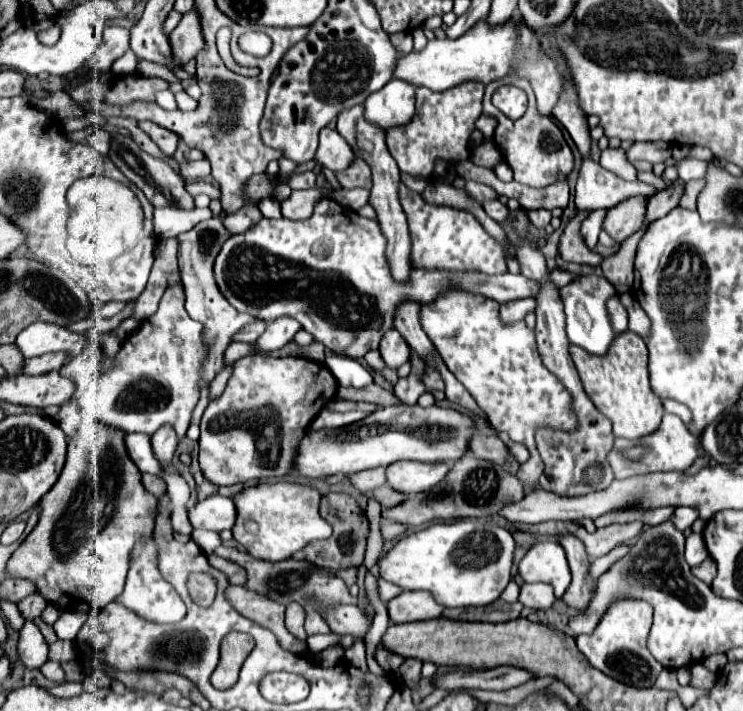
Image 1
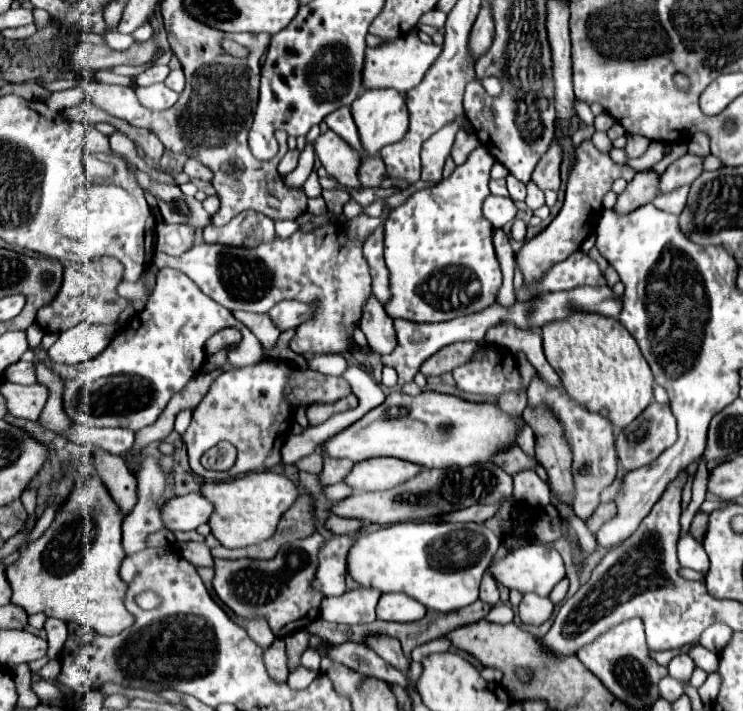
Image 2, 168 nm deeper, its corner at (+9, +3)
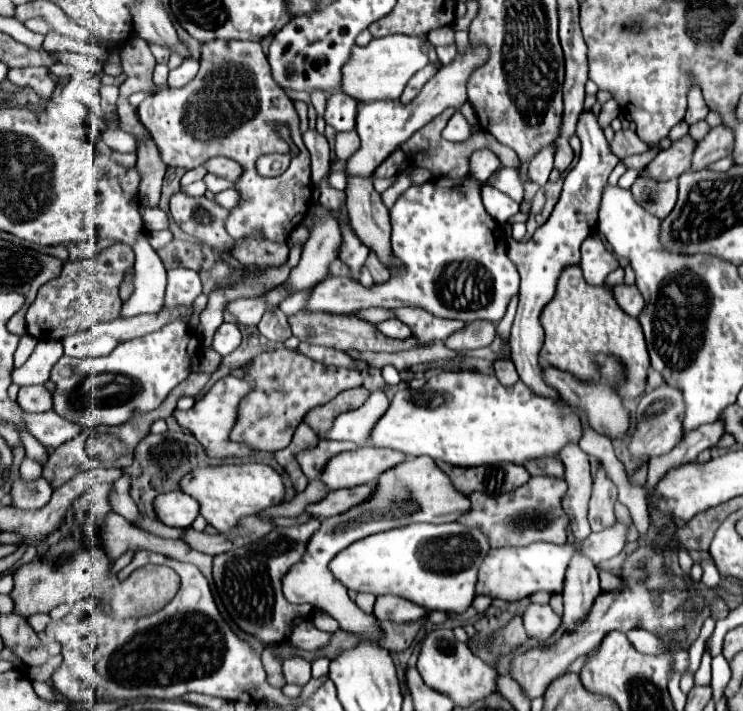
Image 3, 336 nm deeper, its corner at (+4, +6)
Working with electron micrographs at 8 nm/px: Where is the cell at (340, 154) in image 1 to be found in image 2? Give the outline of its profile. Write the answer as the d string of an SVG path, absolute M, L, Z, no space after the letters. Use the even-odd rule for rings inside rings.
M332 130L320 134L314 148L318 158L322 160L322 166L332 178L336 178L342 186L350 190L360 188L358 168L360 168L362 156L358 154L358 150L354 150L348 142L344 142Z

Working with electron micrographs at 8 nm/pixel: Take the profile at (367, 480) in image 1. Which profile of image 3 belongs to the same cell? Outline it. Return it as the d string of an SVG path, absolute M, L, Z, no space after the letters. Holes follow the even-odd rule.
M319 441L317 447L301 451L297 455L297 461L299 461L305 477L309 481L313 481L313 479L321 477L321 473L325 471L325 467L327 467L329 459L333 459L333 455L339 455L341 451L353 451L353 449L359 449L359 445L351 443L351 441Z

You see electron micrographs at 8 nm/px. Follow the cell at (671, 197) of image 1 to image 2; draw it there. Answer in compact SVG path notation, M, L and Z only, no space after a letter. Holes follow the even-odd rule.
M690 152L678 158L676 162L672 162L660 178L660 192L668 192L668 190L674 190L676 186L694 182L702 174L702 162L704 162L702 156L696 156Z

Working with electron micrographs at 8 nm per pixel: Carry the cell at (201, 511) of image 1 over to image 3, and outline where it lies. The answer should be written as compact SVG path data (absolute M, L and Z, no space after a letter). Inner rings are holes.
M179 489L171 493L163 493L155 499L157 519L169 527L179 527L179 529L189 527L197 519L199 509L201 505L197 503L197 499L193 499L191 495Z

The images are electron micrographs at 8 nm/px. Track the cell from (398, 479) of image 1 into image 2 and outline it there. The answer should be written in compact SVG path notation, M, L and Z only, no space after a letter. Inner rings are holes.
M368 458L356 462L344 482L352 488L352 492L374 492L388 490L408 478L414 478L418 472L418 464L400 458Z

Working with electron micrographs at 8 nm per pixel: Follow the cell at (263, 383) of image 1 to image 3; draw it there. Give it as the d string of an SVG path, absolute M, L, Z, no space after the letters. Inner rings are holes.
M223 377L219 379L189 411L175 411L175 419L179 421L179 425L187 431L191 431L195 435L195 439L201 443L201 447L205 449L205 453L209 457L215 459L227 459L227 457L249 457L251 453L255 453L255 449L251 449L249 445L241 445L241 443L229 443L229 433L237 423L237 407L241 403L241 399L253 389L251 383L237 379L237 377Z

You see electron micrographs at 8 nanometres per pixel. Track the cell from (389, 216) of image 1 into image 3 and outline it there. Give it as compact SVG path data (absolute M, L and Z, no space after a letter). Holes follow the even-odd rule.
M339 91L327 99L325 121L335 131L353 131L355 117L357 117L357 101L351 95L345 95Z

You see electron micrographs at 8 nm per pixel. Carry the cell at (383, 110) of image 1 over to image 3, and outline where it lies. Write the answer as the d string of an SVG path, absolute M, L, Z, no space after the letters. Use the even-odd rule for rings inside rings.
M469 43L465 55L457 55L449 65L443 65L439 75L435 75L429 81L429 89L421 91L417 95L417 99L413 99L411 103L401 103L399 99L375 99L375 101L359 103L359 107L357 107L357 133L361 139L361 147L349 159L349 163L345 167L347 173L361 175L361 177L373 175L373 171L383 163L383 159L389 157L389 153L399 149L401 143L405 143L415 131L425 127L433 117L443 113L447 107L459 109L467 101L465 83L469 79L469 73L473 73L475 67L479 67L487 59L489 59L489 49L481 47L481 43L477 43L477 45Z

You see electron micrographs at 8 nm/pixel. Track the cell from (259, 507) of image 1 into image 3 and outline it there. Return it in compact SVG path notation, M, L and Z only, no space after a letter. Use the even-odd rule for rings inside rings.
M259 463L245 465L217 465L217 467L197 467L193 473L181 479L181 491L189 493L201 503L201 515L213 525L219 533L227 533L239 525L243 517L259 515L263 509L283 503L285 483L281 475L269 467Z

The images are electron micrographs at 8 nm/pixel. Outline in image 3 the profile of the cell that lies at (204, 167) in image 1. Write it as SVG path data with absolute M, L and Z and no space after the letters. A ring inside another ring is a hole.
M213 157L213 159L205 161L203 167L207 169L207 173L213 173L213 175L229 179L229 181L235 181L241 175L241 167L233 159L227 159L227 157Z

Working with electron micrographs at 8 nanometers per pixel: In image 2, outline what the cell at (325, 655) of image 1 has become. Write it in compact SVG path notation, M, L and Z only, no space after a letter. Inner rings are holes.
M300 666L296 672L292 672L292 674L288 676L288 686L290 686L292 690L302 690L302 688L306 688L314 678L316 678L316 672Z

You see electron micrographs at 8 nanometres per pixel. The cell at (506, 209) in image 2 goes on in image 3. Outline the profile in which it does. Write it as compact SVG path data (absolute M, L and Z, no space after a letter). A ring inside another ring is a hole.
M489 185L483 187L481 197L483 197L485 209L489 211L489 215L493 215L493 219L497 219L499 225L507 225L509 219L515 213L519 213L519 203L515 203L511 197L507 197L505 193L501 193Z

